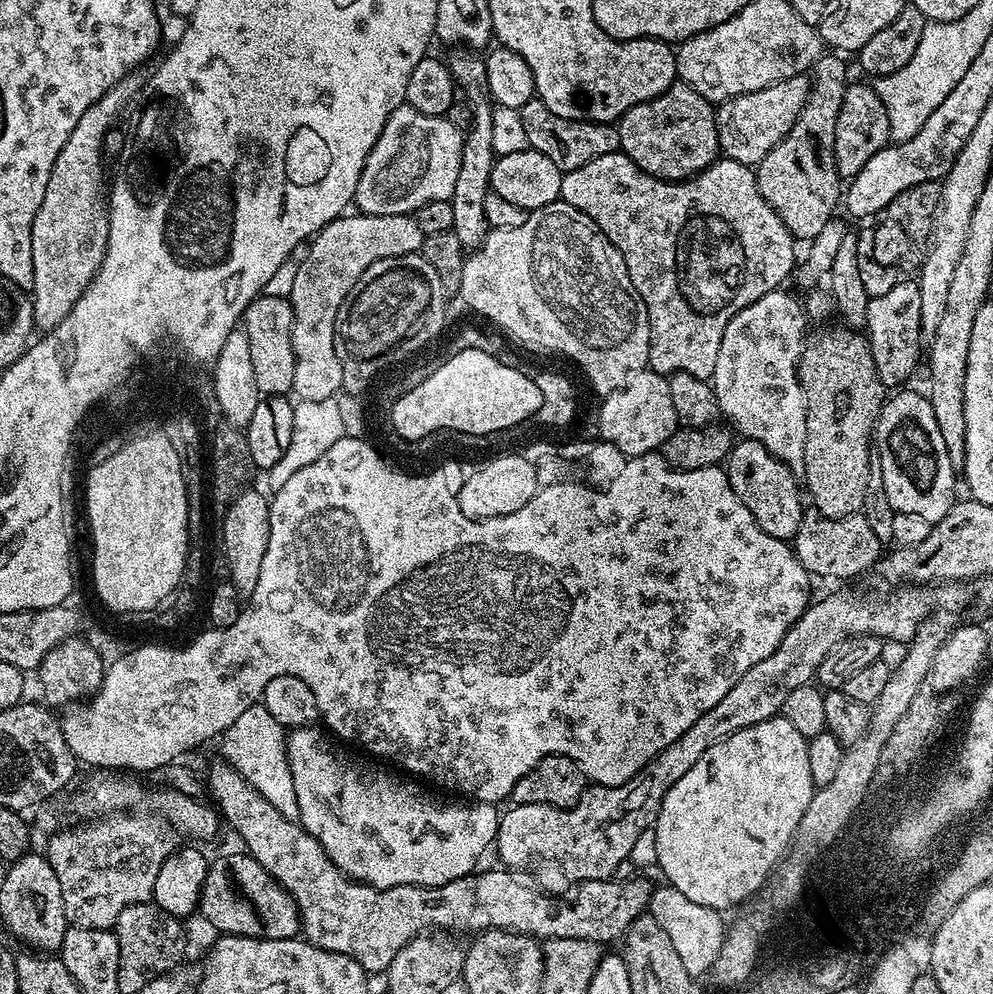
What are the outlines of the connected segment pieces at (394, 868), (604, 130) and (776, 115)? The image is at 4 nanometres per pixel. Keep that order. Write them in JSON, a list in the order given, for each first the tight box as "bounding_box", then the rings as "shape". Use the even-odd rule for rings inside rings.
[{"bounding_box":[286,726,501,888],"shape":[[[316,726],[291,729],[287,733],[286,743],[288,745],[288,765],[290,766],[290,774],[294,778],[294,794],[298,798],[298,810],[300,811],[298,823],[323,846],[329,858],[351,879],[359,880],[361,884],[368,884],[372,888],[393,888],[394,886],[402,886],[403,884],[442,886],[446,882],[454,882],[454,878],[473,875],[477,871],[476,863],[479,862],[480,855],[487,848],[489,851],[493,847],[501,818],[501,813],[498,811],[497,805],[485,804],[483,802],[443,804],[442,801],[435,800],[432,796],[427,796],[418,785],[407,784],[406,781],[399,780],[394,773],[387,772],[384,768],[375,768],[374,765],[367,764],[366,761],[359,760],[358,757],[351,756],[348,752],[343,752],[339,748],[341,745],[327,731],[321,730]]]},{"bounding_box":[519,98,620,173],"shape":[[[539,98],[526,102],[526,106],[519,110],[528,147],[538,154],[546,154],[546,158],[550,158],[561,173],[578,170],[578,166],[586,166],[586,162],[594,162],[594,158],[602,158],[602,154],[620,151],[620,129],[615,123],[598,124],[595,120],[562,118],[549,110]]]},{"bounding_box":[716,75,812,166],"shape":[[[807,75],[786,78],[777,84],[754,90],[750,94],[725,100],[716,108],[716,129],[720,138],[720,152],[729,160],[737,160],[749,166],[760,163],[794,126],[798,114],[806,106],[812,85]]]}]

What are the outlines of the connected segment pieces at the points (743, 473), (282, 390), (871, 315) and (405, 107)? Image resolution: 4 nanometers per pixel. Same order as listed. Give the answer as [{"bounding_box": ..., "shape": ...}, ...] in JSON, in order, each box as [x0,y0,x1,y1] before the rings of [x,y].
[{"bounding_box":[726,438,806,541],"shape":[[[743,438],[733,443],[732,451],[726,459],[726,471],[734,494],[738,494],[742,506],[746,506],[750,514],[754,514],[754,522],[758,522],[758,526],[766,530],[770,538],[795,541],[798,526],[802,526],[806,511],[806,500],[797,473],[791,472],[774,454],[770,454],[770,450],[762,446],[762,442]]]},{"bounding_box":[242,294,296,397],"shape":[[[261,294],[250,302],[250,306],[242,313],[242,331],[246,338],[250,338],[250,358],[253,359],[254,380],[258,382],[258,390],[261,397],[288,396],[294,386],[294,368],[296,355],[294,354],[294,342],[292,341],[292,327],[294,326],[294,310],[292,301],[287,295],[268,296]]]},{"bounding_box":[866,279,925,390],"shape":[[[901,279],[894,290],[871,297],[868,310],[866,335],[868,345],[878,370],[878,378],[885,389],[896,390],[912,376],[912,371],[920,362],[920,332],[925,331],[922,322],[922,294],[915,279]]]},{"bounding_box":[355,102,464,216],"shape":[[[406,102],[401,104],[400,107],[393,110],[390,118],[386,122],[386,126],[382,130],[382,134],[378,138],[378,142],[374,144],[364,163],[362,174],[356,187],[355,207],[360,207],[357,209],[365,216],[407,216],[409,214],[415,214],[423,204],[428,204],[431,200],[451,200],[454,194],[454,181],[458,179],[458,166],[462,166],[463,145],[464,137],[461,129],[457,128],[455,124],[451,124],[447,118],[422,114],[418,110],[411,108]]]}]

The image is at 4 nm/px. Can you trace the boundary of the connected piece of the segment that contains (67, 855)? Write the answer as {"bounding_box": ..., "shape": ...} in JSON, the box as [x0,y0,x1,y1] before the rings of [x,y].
{"bounding_box":[46,814,174,929],"shape":[[[108,814],[96,818],[98,820],[93,824],[84,824],[69,832],[57,831],[49,839],[53,840],[48,844],[46,855],[50,866],[54,866],[58,886],[62,886],[62,906],[71,927],[111,929],[126,906],[151,901],[158,870],[162,870],[162,862],[166,862],[168,855],[174,851],[174,843],[162,829],[132,815],[136,814]]]}

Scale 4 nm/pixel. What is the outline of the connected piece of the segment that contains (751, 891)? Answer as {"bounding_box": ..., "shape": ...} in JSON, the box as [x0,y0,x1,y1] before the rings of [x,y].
{"bounding_box":[654,718,814,910],"shape":[[[773,718],[766,722],[758,722],[754,726],[746,726],[746,730],[738,730],[722,742],[710,746],[710,750],[706,750],[706,754],[702,754],[702,758],[698,758],[698,762],[694,762],[694,766],[690,766],[690,770],[686,770],[686,774],[682,774],[682,778],[678,778],[678,782],[674,782],[674,786],[670,786],[666,798],[662,798],[660,813],[656,816],[654,825],[657,834],[658,868],[664,871],[664,876],[668,879],[665,881],[671,887],[682,890],[682,894],[686,894],[686,898],[698,902],[698,906],[710,906],[717,910],[732,907],[735,909],[751,900],[767,884],[776,865],[789,851],[802,818],[810,806],[813,793],[814,785],[808,757],[808,741],[804,739],[804,736],[798,734],[798,730],[794,730],[794,726],[790,726],[790,722],[786,722],[782,718]]]}

